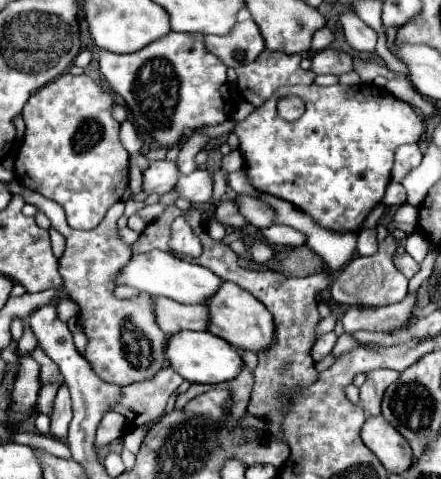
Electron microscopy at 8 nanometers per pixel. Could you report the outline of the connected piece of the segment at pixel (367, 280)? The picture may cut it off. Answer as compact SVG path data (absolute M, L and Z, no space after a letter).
M388 235L386 241L378 247L378 251L370 257L354 257L334 279L330 287L330 295L336 303L348 307L382 307L390 303L398 303L406 297L408 279L394 267L392 255L396 251L394 235Z

